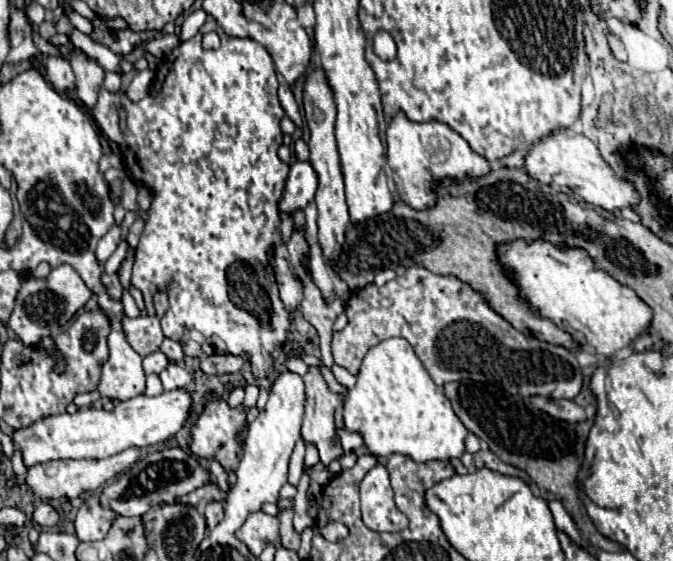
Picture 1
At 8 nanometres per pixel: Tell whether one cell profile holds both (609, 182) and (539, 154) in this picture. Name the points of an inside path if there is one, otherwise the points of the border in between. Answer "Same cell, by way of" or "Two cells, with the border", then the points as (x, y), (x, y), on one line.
Same cell, by way of (548, 155)

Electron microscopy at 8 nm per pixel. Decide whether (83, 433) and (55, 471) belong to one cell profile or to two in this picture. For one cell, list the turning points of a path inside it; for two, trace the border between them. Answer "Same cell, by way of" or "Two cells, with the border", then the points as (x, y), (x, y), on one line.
Two cells, with the border (28, 467), (55, 460), (109, 458), (109, 456), (114, 456), (132, 447), (137, 447), (144, 451)

